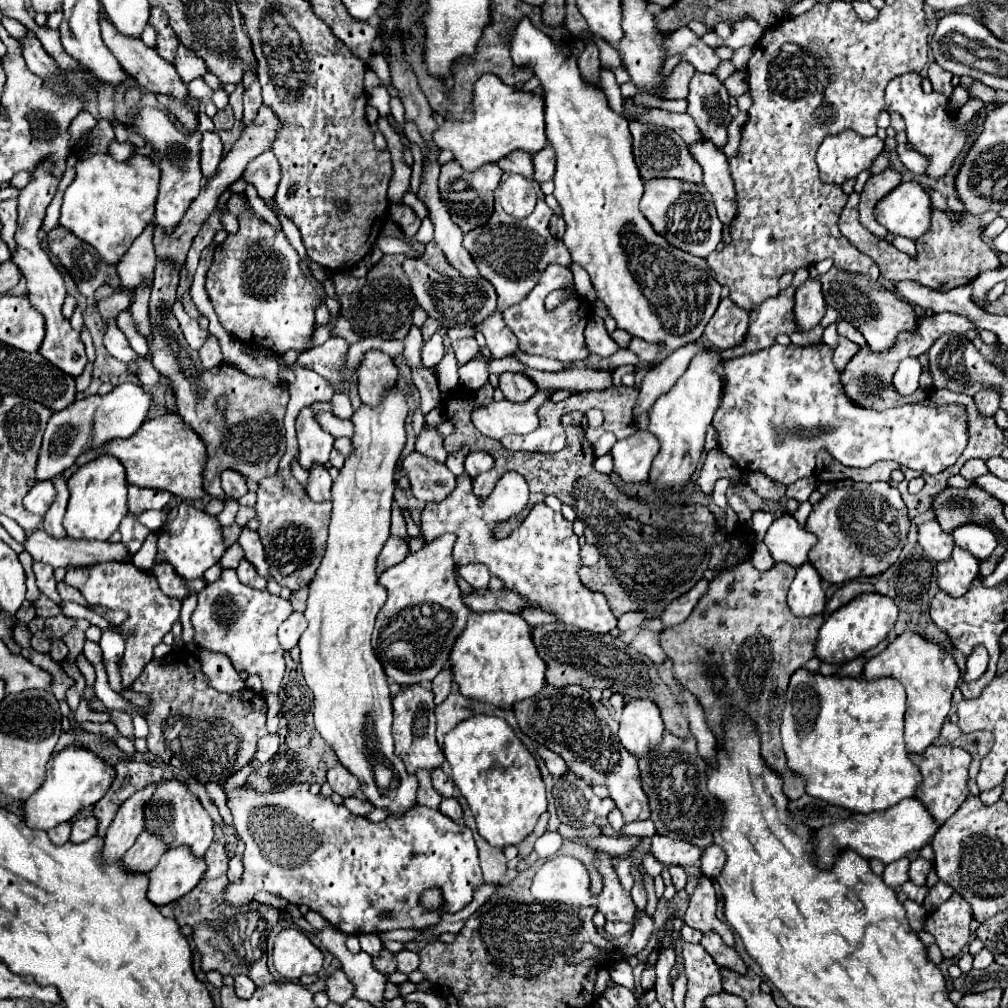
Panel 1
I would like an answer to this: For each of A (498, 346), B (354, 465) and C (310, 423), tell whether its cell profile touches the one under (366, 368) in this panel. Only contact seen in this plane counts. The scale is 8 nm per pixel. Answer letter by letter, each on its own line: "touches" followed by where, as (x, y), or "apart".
A: apart
B: touches (381, 396)
C: apart

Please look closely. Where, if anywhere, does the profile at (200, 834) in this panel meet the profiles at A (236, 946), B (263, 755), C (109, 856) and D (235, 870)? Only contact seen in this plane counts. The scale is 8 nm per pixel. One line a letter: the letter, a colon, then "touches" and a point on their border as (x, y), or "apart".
A: touches (207, 848)
B: apart
C: touches (144, 805)
D: apart

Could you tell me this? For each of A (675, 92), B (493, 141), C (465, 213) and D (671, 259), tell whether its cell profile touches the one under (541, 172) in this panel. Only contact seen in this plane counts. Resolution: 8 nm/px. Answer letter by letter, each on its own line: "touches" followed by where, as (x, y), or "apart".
A: apart
B: touches (540, 149)
C: apart
D: touches (555, 159)

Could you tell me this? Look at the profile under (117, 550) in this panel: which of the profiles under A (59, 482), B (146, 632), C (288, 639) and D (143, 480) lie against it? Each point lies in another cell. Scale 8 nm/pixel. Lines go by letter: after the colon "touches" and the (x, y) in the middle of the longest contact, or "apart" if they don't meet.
A: touches (51, 534)
B: touches (107, 561)
C: apart
D: apart

